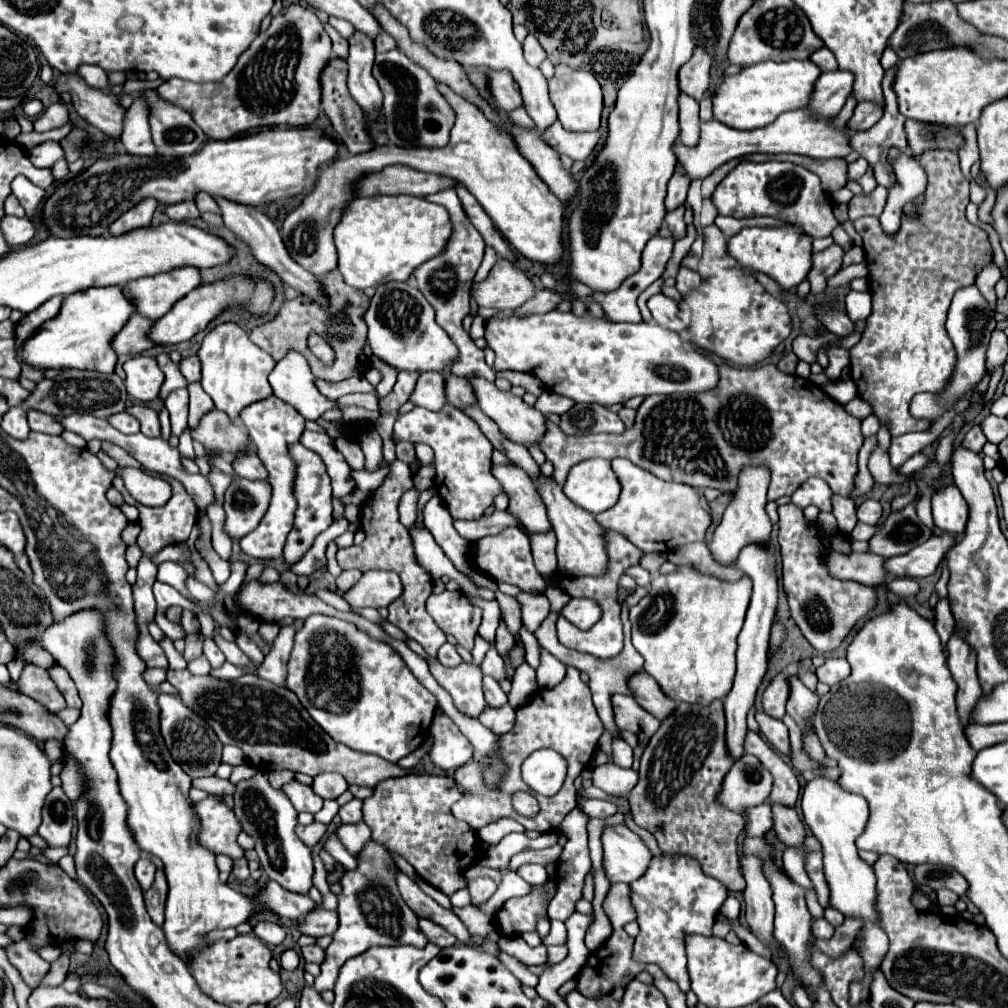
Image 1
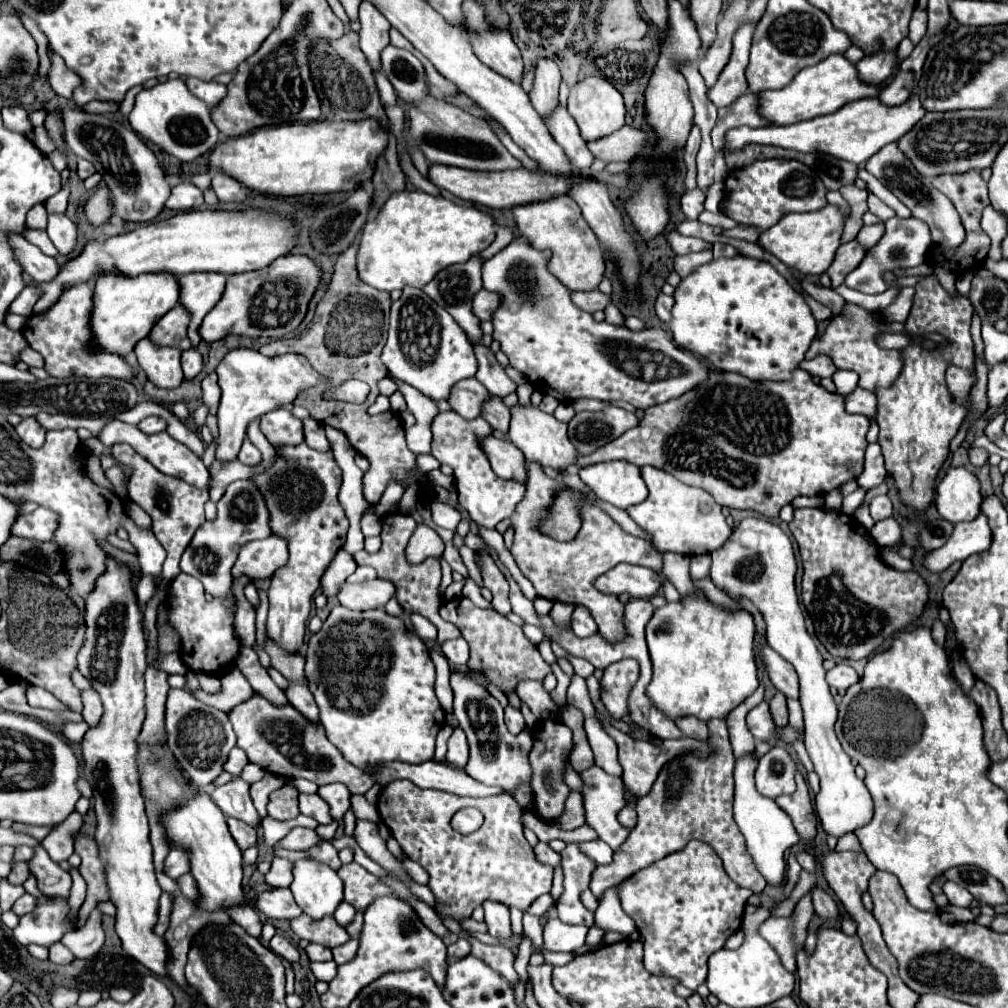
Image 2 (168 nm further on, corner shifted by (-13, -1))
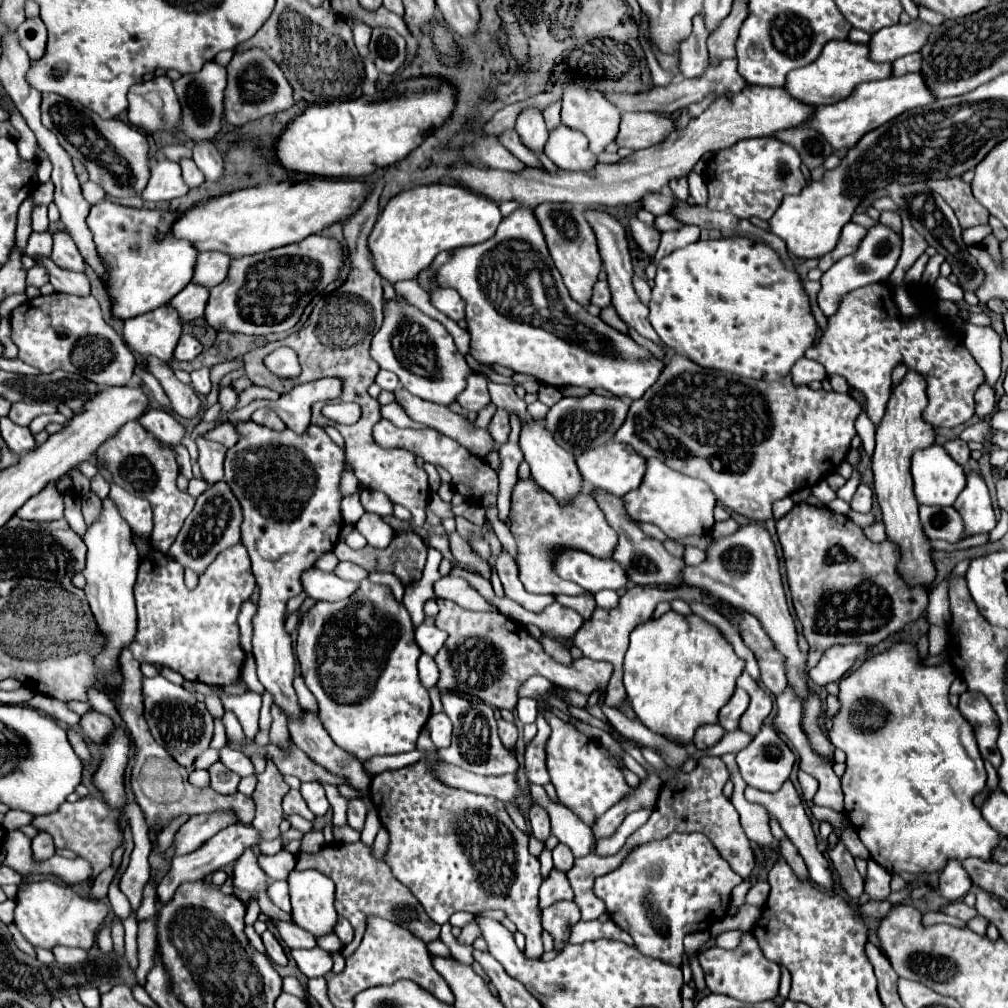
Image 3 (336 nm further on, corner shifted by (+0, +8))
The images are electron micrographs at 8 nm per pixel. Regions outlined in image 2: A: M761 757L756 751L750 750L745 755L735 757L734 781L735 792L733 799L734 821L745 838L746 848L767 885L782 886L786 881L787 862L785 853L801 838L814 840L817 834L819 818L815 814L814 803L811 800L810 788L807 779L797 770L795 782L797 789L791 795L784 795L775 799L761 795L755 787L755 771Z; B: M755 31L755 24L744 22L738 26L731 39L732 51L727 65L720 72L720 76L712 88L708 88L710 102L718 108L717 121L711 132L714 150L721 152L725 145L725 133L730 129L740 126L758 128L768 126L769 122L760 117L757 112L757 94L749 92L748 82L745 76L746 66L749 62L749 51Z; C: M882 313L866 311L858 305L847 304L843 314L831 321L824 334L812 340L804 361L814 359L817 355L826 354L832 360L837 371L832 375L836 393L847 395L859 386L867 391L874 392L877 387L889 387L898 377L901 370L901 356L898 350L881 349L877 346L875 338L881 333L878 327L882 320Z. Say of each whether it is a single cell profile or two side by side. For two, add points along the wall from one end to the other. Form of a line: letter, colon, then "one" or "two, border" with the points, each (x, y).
A: two, border (775, 799), (774, 801), (789, 816), (795, 831), (801, 837)
B: two, border (748, 92), (741, 94), (726, 106), (718, 108)
C: two, border (837, 369), (848, 368), (853, 370), (859, 377), (858, 385)

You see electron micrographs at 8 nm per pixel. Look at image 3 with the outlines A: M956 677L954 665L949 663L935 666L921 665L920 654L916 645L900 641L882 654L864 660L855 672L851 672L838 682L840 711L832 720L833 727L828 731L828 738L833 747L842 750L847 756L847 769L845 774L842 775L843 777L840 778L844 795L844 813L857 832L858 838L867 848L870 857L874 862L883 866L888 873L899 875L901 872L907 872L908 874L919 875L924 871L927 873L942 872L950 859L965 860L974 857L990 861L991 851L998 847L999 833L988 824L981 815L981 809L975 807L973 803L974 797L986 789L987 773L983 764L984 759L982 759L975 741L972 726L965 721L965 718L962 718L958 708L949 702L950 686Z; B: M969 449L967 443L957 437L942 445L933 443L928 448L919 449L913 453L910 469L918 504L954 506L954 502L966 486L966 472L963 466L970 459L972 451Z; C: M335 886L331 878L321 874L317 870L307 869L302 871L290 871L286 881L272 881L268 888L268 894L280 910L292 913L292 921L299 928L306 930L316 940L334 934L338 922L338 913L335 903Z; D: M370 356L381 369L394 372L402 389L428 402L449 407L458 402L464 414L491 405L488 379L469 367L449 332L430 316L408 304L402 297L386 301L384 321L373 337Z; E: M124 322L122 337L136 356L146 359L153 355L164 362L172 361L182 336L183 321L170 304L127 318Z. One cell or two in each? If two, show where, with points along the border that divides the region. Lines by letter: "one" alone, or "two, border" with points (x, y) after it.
A: one
B: two, border (942, 445), (945, 451), (962, 467)
C: two, border (286, 880), (289, 896), (292, 912)
D: two, border (474, 371), (467, 377), (466, 385), (456, 400)
E: one

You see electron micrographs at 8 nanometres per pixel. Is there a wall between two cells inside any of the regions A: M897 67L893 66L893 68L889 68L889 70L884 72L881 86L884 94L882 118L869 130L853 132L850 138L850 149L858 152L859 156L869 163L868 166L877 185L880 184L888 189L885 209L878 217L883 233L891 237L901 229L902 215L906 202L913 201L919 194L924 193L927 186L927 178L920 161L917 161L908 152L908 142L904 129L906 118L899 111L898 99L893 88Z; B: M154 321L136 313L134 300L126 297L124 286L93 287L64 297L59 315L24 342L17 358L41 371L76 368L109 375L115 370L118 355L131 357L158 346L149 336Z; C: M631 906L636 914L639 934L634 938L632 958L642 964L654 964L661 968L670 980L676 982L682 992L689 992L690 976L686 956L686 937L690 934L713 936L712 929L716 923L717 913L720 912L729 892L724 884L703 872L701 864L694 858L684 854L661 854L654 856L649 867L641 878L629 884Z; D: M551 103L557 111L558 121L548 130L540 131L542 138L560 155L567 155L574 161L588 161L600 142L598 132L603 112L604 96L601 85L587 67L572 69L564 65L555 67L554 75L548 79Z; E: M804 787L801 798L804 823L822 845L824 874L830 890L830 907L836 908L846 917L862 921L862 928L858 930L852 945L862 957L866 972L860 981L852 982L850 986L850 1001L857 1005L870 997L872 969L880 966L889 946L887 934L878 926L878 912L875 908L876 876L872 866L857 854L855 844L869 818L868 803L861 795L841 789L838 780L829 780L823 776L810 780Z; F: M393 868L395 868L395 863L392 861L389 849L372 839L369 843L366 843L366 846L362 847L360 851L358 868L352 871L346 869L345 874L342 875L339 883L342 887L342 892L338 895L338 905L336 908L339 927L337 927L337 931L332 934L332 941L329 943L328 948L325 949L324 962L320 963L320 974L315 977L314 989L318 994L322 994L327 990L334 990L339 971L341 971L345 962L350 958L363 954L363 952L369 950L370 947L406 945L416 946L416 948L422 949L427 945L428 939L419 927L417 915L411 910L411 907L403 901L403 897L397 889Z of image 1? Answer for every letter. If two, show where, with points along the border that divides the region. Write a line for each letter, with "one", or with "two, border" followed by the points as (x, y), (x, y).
A: two, border (907, 152), (895, 146), (888, 152), (889, 163), (895, 175), (889, 189)
B: two, border (136, 313), (124, 323), (111, 340), (110, 345), (117, 355)
C: one
D: two, border (558, 120), (568, 131), (597, 131)
E: one
F: one

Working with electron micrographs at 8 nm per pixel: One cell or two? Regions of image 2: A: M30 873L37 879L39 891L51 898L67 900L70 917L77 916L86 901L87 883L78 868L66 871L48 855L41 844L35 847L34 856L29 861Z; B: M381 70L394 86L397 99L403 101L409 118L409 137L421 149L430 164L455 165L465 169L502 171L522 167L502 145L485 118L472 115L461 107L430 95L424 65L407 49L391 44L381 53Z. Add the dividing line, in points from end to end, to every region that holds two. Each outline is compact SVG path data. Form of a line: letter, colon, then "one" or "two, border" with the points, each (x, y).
A: two, border (69, 871), (71, 885), (67, 899)
B: one

